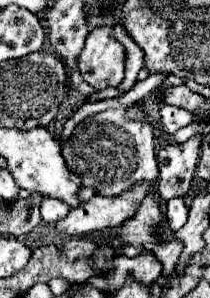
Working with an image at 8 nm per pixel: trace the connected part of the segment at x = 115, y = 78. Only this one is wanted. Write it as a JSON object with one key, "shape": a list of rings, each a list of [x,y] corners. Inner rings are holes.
{"shape":[[[105,25],[103,29],[93,29],[87,35],[79,59],[79,71],[83,79],[97,91],[117,87],[123,81],[125,57],[123,45],[113,37],[111,27]]]}

